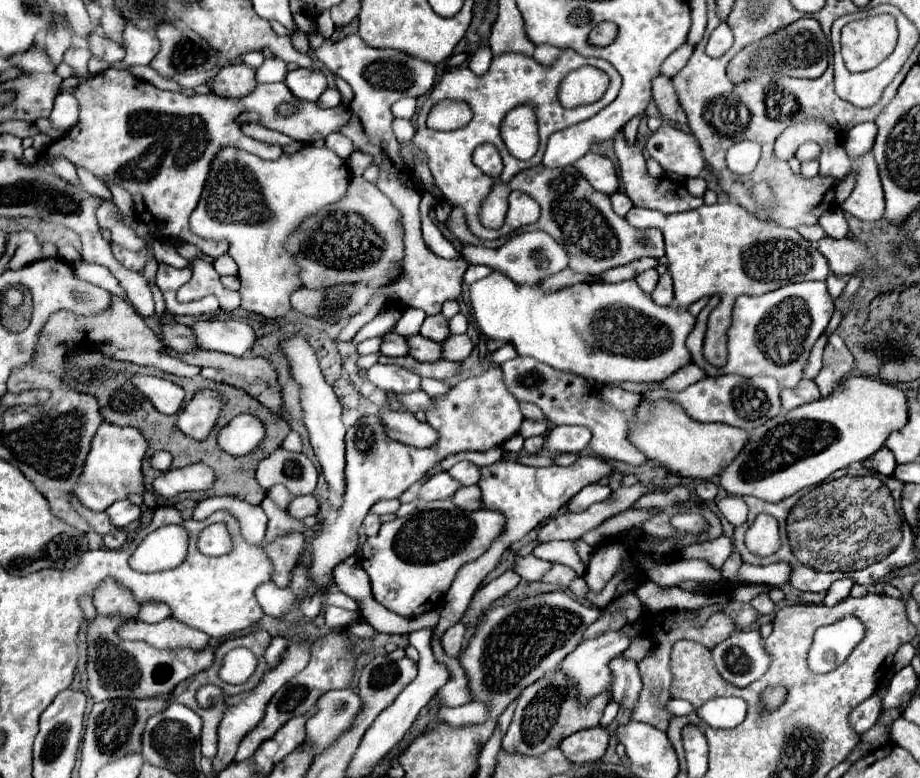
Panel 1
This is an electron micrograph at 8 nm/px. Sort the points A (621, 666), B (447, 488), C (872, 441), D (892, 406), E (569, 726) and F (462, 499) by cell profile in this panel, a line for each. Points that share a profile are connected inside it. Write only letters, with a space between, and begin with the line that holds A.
A
B
C D
E
F

